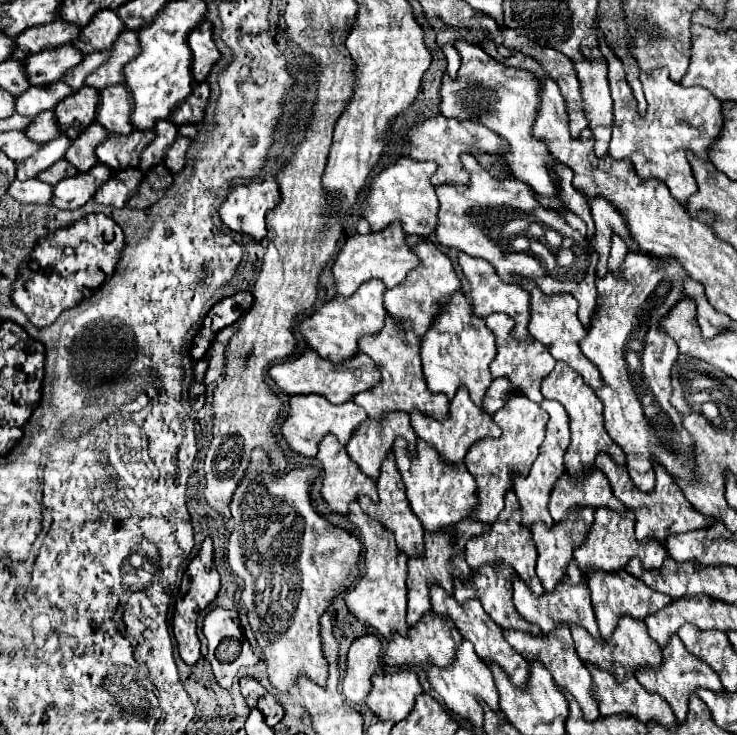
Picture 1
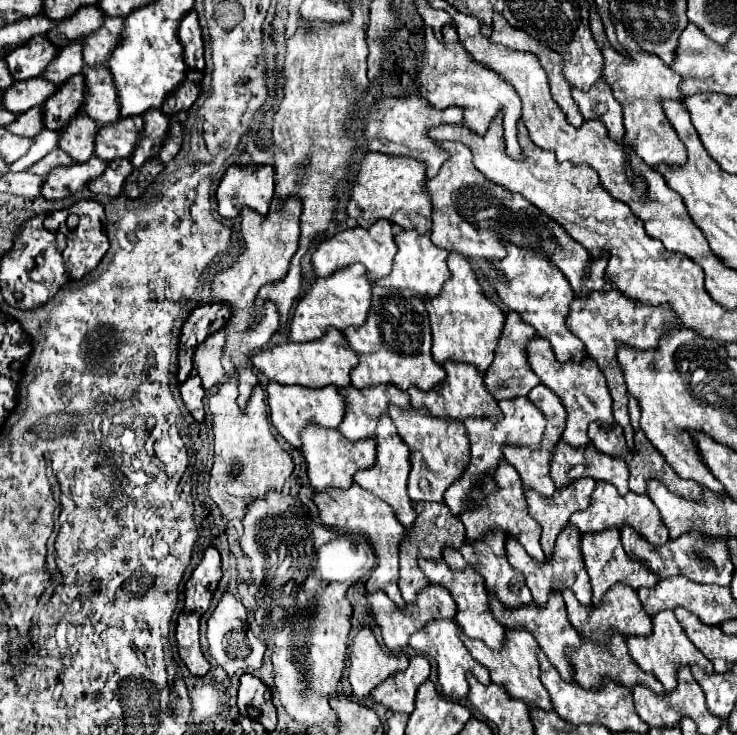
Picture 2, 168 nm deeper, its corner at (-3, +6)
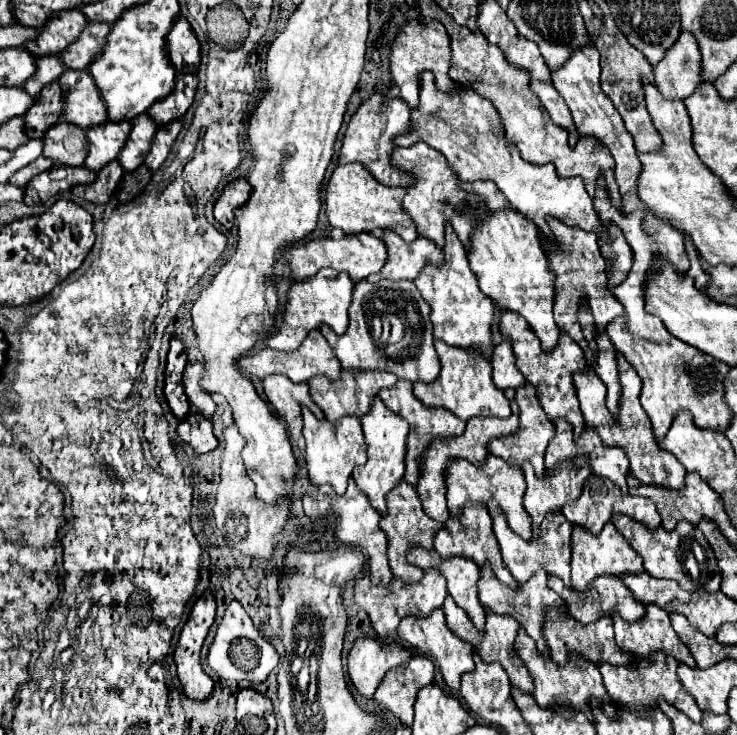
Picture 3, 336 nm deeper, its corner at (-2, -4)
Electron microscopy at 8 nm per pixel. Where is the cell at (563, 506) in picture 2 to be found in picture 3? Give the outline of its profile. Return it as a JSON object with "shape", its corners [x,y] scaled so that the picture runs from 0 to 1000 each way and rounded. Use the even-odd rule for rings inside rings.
{"shape":[[[720,631],[710,634],[712,642],[712,653],[715,653],[715,667],[712,667],[712,694],[723,707],[723,729],[731,732],[731,716],[734,710],[742,705],[745,697],[761,697],[764,686],[777,683],[788,675],[791,661],[796,656],[796,650],[802,648],[802,637],[796,637],[796,631],[764,631],[764,637],[758,637],[758,642],[753,642],[753,648],[739,648],[737,653],[726,650],[726,642],[720,637]]]}

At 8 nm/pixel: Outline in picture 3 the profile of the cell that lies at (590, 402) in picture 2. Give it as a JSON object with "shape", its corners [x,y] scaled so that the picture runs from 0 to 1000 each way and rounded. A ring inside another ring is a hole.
{"shape":[[[682,424],[680,454],[693,463],[696,479],[699,479],[699,487],[701,487],[701,501],[715,514],[715,520],[726,522],[731,547],[734,547],[737,558],[742,561],[742,566],[769,571],[777,580],[777,596],[783,599],[788,593],[794,577],[791,577],[791,566],[788,566],[788,558],[786,558],[777,509],[799,503],[796,490],[791,484],[791,476],[769,454],[761,454],[756,473],[748,476],[748,479],[737,479],[734,471],[731,471],[731,460],[720,452],[720,446],[715,446],[715,441],[710,441],[710,435],[704,435],[704,430],[693,430],[693,424]]]}

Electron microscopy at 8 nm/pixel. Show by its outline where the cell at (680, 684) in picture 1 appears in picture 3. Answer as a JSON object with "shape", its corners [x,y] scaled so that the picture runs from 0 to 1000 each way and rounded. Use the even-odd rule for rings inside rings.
{"shape":[[[878,824],[878,838],[872,841],[872,849],[845,849],[840,838],[832,838],[832,849],[834,873],[845,887],[867,893],[870,898],[886,893],[886,887],[902,887],[919,901],[932,903],[935,909],[946,909],[935,882],[916,863],[908,835],[900,833],[894,824]]]}

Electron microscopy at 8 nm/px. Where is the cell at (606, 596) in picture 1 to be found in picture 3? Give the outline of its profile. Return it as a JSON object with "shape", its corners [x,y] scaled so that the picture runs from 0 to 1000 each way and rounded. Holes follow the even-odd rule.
{"shape":[[[824,713],[813,729],[802,729],[796,721],[780,716],[777,729],[775,729],[775,795],[783,805],[796,805],[799,795],[813,786],[813,784],[843,784],[845,778],[867,781],[872,778],[872,762],[856,751],[856,743],[840,724],[834,724],[832,713]]]}

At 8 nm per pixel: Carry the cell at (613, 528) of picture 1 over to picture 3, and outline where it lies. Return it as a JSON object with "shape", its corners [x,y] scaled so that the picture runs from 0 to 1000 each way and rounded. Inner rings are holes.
{"shape":[[[810,648],[796,650],[796,659],[791,664],[791,675],[786,680],[764,688],[764,702],[775,713],[783,713],[802,727],[813,727],[818,721],[818,716],[824,710],[829,710],[829,705],[834,699],[848,699],[856,707],[870,710],[881,721],[891,721],[897,716],[897,702],[894,702],[894,697],[883,680],[872,680],[872,678],[862,678],[862,675],[845,675],[840,669],[840,664],[834,664],[834,659],[829,659],[826,653],[813,653]]]}

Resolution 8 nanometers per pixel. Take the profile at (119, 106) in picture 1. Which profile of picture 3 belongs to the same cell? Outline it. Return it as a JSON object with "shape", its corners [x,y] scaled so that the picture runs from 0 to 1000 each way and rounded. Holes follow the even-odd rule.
{"shape":[[[91,95],[80,114],[88,125],[88,150],[85,161],[107,174],[118,177],[145,166],[142,139],[137,133],[134,120],[126,112],[126,103],[115,95]]]}

